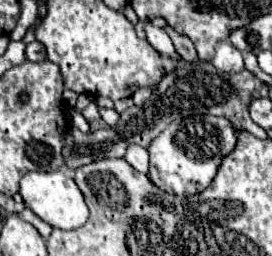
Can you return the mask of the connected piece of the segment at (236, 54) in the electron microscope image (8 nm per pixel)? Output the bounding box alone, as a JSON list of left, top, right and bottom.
[213,40,245,72]

